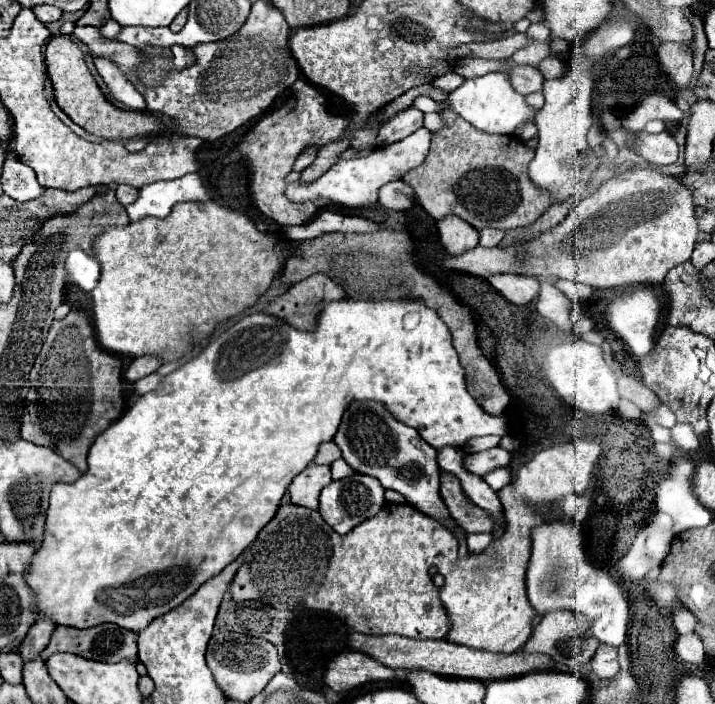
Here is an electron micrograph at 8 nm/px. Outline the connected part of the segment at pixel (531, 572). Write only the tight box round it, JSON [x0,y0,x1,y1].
[527,521,629,647]

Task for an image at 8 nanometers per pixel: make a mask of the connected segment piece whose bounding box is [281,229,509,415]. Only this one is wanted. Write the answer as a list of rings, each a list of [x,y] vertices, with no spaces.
[[[381,229],[375,233],[329,233],[315,239],[307,239],[303,243],[293,241],[291,247],[297,251],[297,255],[291,255],[283,269],[283,281],[285,283],[297,283],[313,273],[327,273],[337,285],[341,285],[347,293],[347,297],[367,297],[367,299],[399,299],[399,297],[417,297],[423,299],[423,303],[431,309],[435,309],[445,325],[449,327],[453,335],[453,345],[459,353],[461,365],[467,371],[467,389],[471,397],[477,401],[477,405],[487,411],[489,415],[501,415],[509,403],[509,395],[499,381],[497,371],[491,367],[491,363],[483,357],[481,349],[477,347],[475,339],[475,323],[469,315],[469,311],[459,305],[447,291],[443,291],[433,277],[423,273],[421,269],[411,263],[411,239],[407,233]]]

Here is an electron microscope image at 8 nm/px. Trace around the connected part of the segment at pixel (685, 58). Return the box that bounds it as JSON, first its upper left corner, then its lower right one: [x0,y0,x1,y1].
[659,41,693,89]

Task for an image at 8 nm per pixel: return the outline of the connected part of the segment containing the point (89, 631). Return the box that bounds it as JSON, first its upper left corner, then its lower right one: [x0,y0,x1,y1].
[41,623,137,663]

